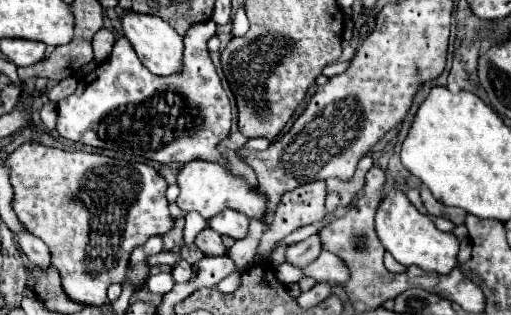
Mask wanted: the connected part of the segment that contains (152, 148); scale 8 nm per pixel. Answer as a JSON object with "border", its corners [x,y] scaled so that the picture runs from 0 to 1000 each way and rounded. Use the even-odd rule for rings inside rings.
{"border":[[[417,63],[378,76],[358,117],[358,219],[331,241],[295,235],[268,184],[252,127],[245,114],[229,121],[217,178],[182,235],[155,254],[151,286],[135,311],[112,330],[108,413],[143,451],[260,483],[315,521],[405,508],[448,533],[425,476],[429,451],[448,432],[452,337],[409,178],[405,127],[417,108]],[[386,343],[393,362],[382,356]]]}

